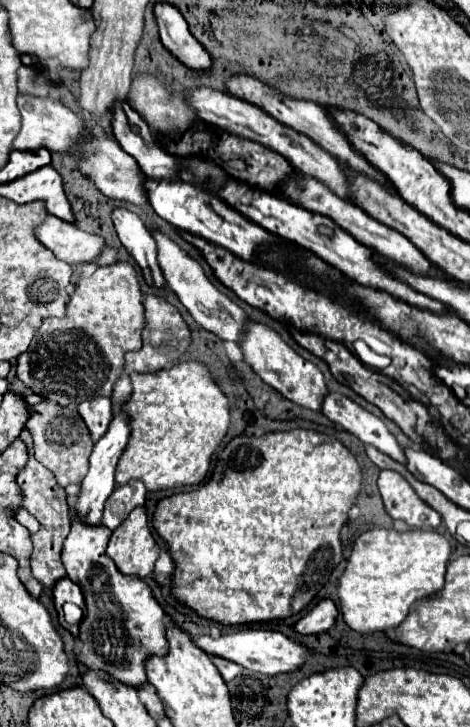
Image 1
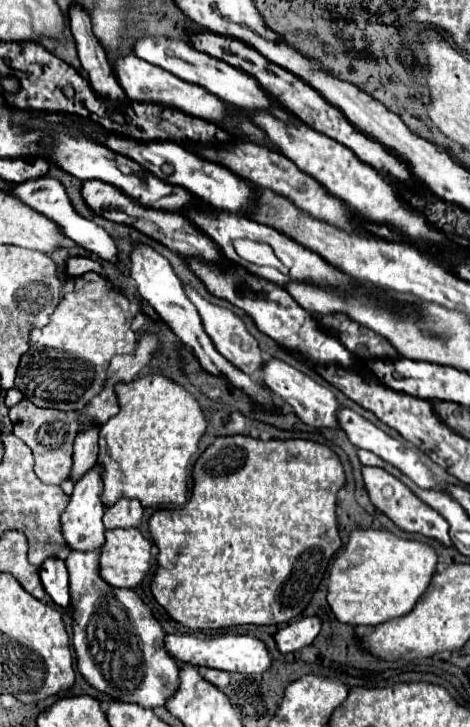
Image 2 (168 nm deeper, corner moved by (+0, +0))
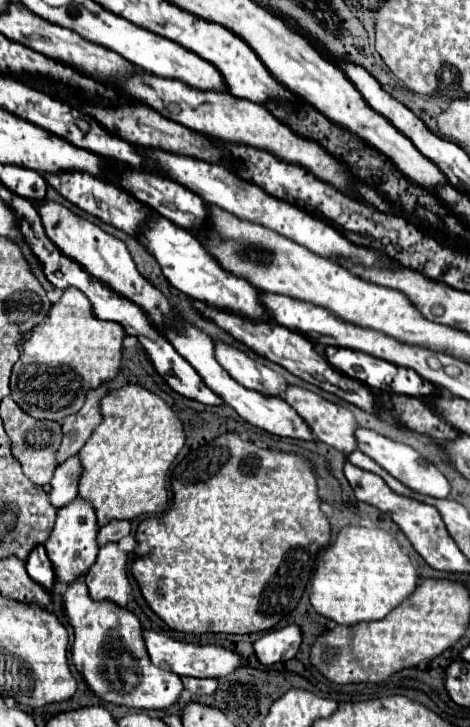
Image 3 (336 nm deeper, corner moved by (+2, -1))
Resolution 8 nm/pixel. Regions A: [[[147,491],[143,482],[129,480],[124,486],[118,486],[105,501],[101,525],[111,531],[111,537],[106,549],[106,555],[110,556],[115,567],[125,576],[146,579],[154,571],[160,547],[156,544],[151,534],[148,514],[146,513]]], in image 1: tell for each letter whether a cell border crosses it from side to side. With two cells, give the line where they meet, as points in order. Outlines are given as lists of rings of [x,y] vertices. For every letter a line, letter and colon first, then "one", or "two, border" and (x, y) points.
A: two, border (144, 506), (136, 507), (112, 531)

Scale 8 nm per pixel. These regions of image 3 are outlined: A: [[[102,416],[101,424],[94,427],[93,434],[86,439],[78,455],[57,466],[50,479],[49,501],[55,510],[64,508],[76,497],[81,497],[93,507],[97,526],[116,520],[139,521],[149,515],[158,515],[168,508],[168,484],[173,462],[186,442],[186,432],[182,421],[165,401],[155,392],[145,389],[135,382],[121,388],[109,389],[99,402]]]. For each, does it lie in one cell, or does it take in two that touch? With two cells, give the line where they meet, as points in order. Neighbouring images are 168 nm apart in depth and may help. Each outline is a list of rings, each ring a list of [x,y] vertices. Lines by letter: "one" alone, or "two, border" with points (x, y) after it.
A: two, border (78, 455), (81, 467), (77, 484), (78, 495)

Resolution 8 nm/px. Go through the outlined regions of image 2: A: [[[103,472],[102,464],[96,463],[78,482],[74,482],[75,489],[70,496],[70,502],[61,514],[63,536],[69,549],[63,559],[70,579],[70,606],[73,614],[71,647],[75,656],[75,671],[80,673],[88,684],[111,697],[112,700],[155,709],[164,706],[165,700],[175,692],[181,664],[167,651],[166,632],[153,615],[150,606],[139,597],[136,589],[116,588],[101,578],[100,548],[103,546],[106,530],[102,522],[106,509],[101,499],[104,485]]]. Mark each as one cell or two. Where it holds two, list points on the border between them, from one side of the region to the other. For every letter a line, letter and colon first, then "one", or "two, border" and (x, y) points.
A: two, border (99, 549), (84, 550), (69, 550)

